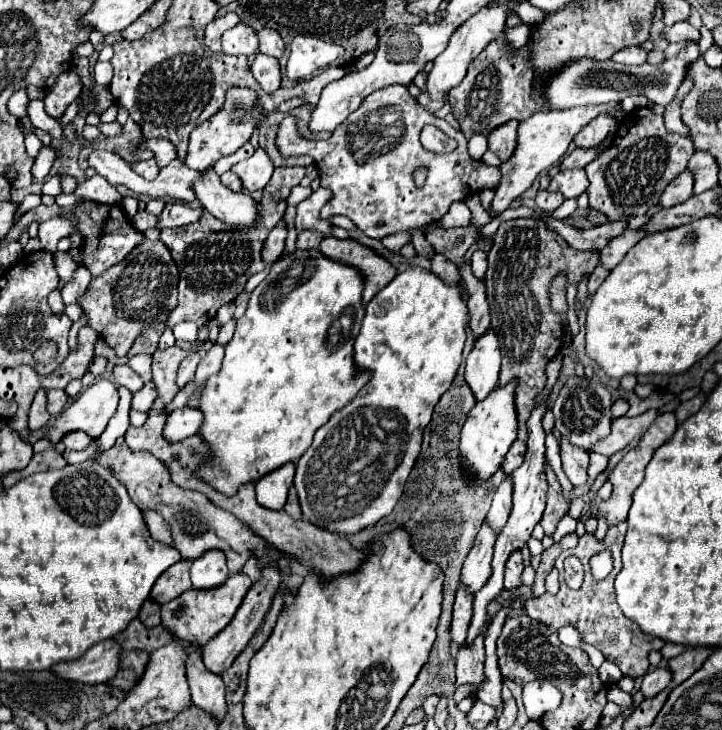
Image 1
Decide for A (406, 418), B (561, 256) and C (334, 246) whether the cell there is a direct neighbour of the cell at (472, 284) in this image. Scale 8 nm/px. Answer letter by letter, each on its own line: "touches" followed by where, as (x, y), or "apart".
A: touches (467, 313)
B: touches (487, 303)
C: apart

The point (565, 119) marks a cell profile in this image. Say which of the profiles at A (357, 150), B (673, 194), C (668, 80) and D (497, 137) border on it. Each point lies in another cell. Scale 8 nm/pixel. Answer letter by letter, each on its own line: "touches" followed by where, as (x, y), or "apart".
A: touches (500, 178)
B: apart
C: touches (585, 104)
D: touches (516, 144)

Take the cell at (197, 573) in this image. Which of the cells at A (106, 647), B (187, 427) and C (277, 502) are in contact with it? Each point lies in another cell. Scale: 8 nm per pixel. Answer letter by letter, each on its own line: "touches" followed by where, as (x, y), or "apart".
A: apart
B: apart
C: apart

